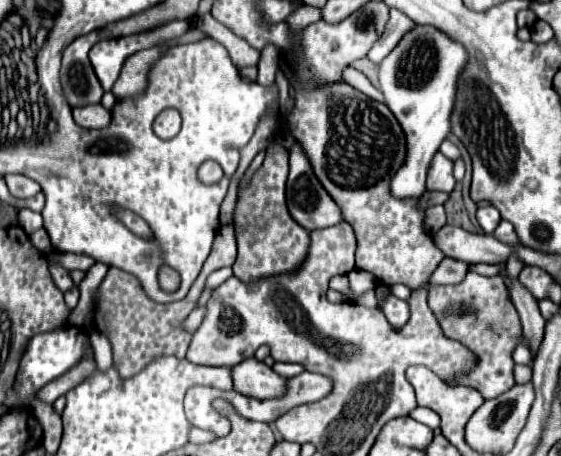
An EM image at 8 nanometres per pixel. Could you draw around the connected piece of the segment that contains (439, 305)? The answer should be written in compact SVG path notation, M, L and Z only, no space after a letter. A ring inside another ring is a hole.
M468 272L462 284L432 288L428 296L428 306L434 312L444 336L464 344L476 356L476 364L468 374L448 380L446 384L476 388L486 400L492 400L504 394L508 388L516 384L514 374L512 374L512 368L514 368L512 352L516 348L516 336L522 336L522 324L508 296L504 280L500 276L488 278L488 276ZM448 304L472 304L472 308L476 308L476 318L470 318L470 316L446 316L444 318L444 308L448 308Z

